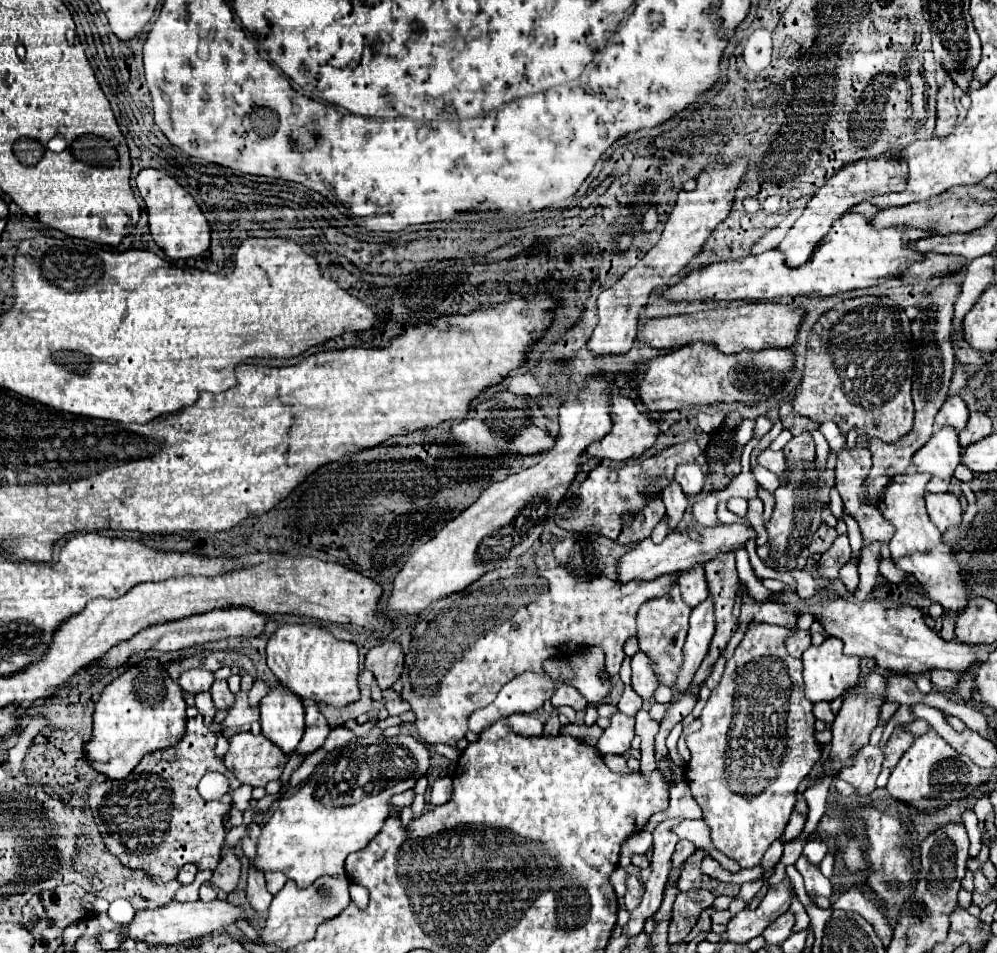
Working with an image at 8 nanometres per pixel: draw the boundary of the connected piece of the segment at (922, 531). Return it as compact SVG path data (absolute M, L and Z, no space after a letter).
M900 473L890 479L886 489L882 489L878 497L878 507L882 515L896 527L896 533L890 541L890 553L894 565L914 575L918 583L924 587L928 599L932 603L942 605L946 611L962 611L966 609L972 589L962 575L960 563L954 559L954 549L942 541L942 533L930 521L924 505L926 483L930 481L928 473Z

